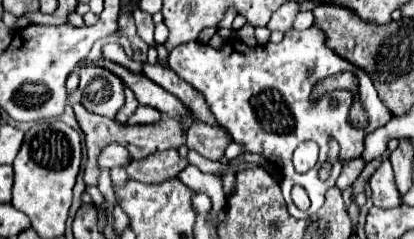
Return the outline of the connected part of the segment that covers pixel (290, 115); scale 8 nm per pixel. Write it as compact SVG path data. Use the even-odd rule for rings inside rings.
M314 25L310 29L304 29L304 31L288 31L284 33L284 39L280 43L266 43L266 45L256 45L256 47L248 47L246 43L242 43L240 39L230 39L222 49L214 49L210 45L204 45L200 41L190 41L190 43L184 43L184 45L178 45L174 51L170 51L168 55L168 65L184 79L188 81L192 87L196 87L198 91L204 93L208 105L210 105L210 111L214 113L216 121L228 129L228 133L234 137L236 143L242 143L246 147L246 153L258 153L262 155L266 161L274 163L274 165L280 165L280 175L282 180L280 187L286 205L288 205L288 211L292 217L296 219L308 219L310 215L314 215L322 203L324 203L324 193L334 187L340 171L342 171L342 165L346 161L352 161L352 159L358 159L362 157L362 151L364 151L364 137L368 131L362 131L362 129L354 129L350 123L348 123L348 109L352 105L352 99L354 99L354 93L352 91L334 91L330 97L324 97L320 99L316 105L310 101L310 91L312 87L332 75L332 73L340 73L340 71L350 71L356 75L358 79L358 97L360 101L364 103L366 107L366 113L370 117L370 127L378 129L378 127L384 127L390 119L392 119L392 113L390 109L380 101L378 93L376 93L376 87L372 83L372 79L362 71L358 69L356 65L348 63L346 59L338 57L334 51L330 51L326 45L324 45L324 33L320 33L320 29L316 29ZM330 139L336 139L340 143L340 155L338 155L338 163L332 165L332 175L328 181L320 181L318 179L318 171L316 167L310 169L308 173L296 173L294 165L292 165L292 153L294 149L302 143L302 141L314 141L318 143L320 147L320 157L318 157L318 163L324 163L328 159L328 141ZM294 185L302 185L306 187L308 195L310 195L310 209L306 211L300 211L296 205L294 205L291 199L291 191Z

